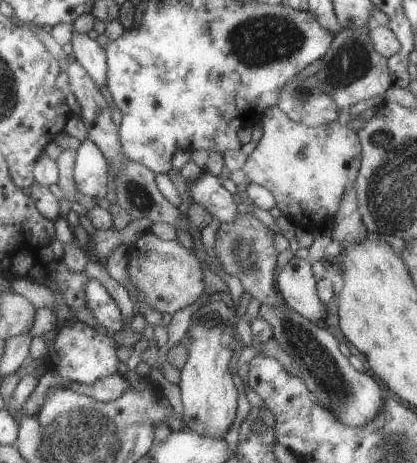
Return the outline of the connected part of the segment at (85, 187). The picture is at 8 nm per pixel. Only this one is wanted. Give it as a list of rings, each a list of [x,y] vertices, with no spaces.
[[[91,138],[85,139],[77,150],[73,179],[79,191],[91,198],[104,199],[110,191],[110,163]]]

